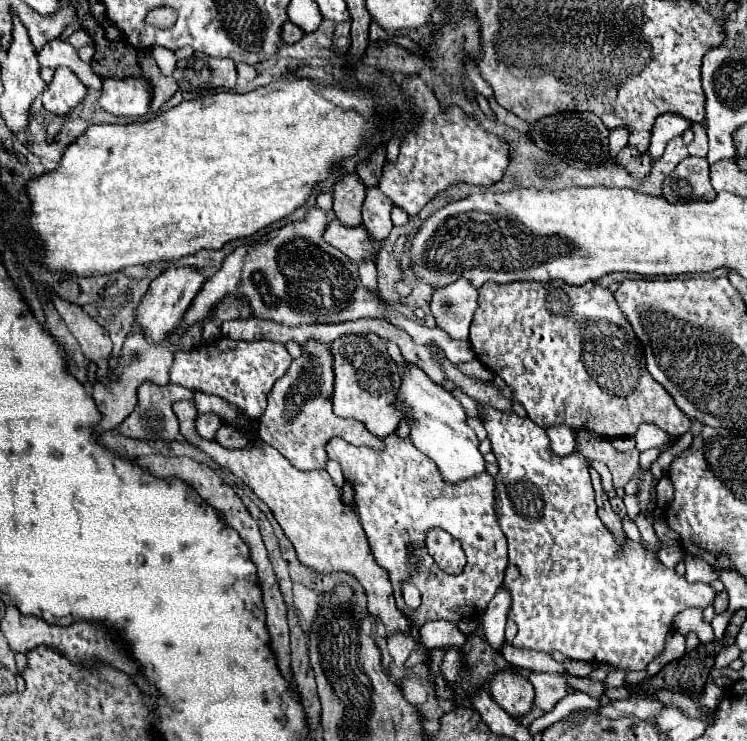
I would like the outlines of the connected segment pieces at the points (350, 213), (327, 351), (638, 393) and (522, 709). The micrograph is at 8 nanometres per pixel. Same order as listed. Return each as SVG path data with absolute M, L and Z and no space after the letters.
M343 174L333 186L333 212L343 226L363 224L361 206L365 200L365 186L357 174Z
M309 338L301 346L303 354L291 362L287 374L275 382L267 396L267 410L257 420L259 436L265 444L275 446L293 466L299 470L323 470L327 464L325 446L329 438L343 438L357 446L383 448L383 442L375 438L359 420L345 420L333 414L333 358L331 344Z
M559 280L547 284L487 282L479 288L469 342L477 358L513 388L513 400L521 402L527 416L541 428L563 422L575 432L585 428L609 440L633 436L645 422L657 424L671 436L683 436L691 428L691 420L677 410L667 390L647 372L643 346L621 314L613 294L595 282L583 286L569 286Z
M513 670L499 672L489 682L491 698L511 716L525 716L533 708L533 686Z

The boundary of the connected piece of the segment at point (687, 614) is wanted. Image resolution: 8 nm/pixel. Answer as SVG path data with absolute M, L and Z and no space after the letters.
M687 608L687 610L683 610L675 618L675 630L679 634L683 634L683 636L687 636L689 632L695 632L703 644L713 642L713 628L711 628L709 622L705 622L703 608Z

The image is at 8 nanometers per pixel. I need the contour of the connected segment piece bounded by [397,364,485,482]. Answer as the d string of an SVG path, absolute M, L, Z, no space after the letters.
M409 364L409 372L403 374L403 386L399 390L397 408L405 410L405 404L409 406L407 420L413 422L411 440L421 452L435 460L439 472L447 482L461 482L485 470L485 460L477 448L479 440L475 432L465 424L467 414L463 406L453 398L451 392L431 382L431 378L419 366Z

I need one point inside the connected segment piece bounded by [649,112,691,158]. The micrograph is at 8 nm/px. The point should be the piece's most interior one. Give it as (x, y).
(668, 126)

